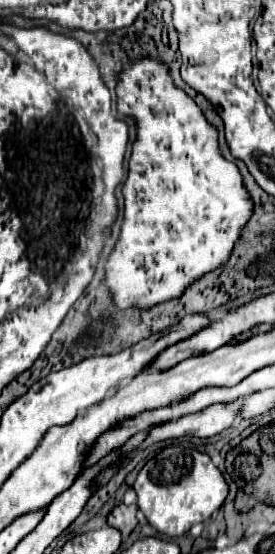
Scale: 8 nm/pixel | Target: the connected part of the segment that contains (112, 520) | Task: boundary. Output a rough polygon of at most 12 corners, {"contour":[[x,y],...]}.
{"contour":[[117,505],[107,523],[129,537],[137,525],[137,505]]}

